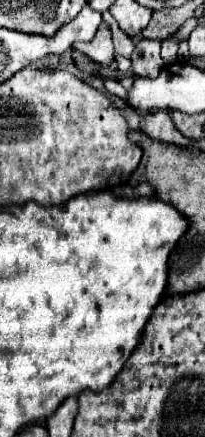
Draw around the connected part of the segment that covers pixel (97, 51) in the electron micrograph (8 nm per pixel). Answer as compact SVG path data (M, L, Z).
M106 22L100 24L96 36L92 42L76 42L74 48L82 54L86 54L88 58L92 58L94 62L108 66L114 60L114 46L112 46L112 34Z

